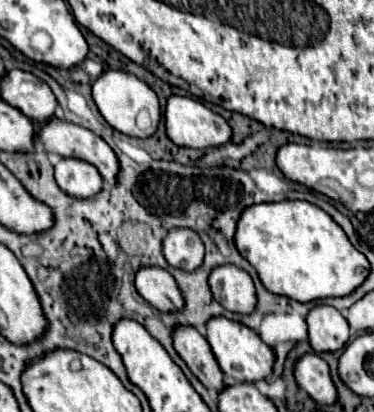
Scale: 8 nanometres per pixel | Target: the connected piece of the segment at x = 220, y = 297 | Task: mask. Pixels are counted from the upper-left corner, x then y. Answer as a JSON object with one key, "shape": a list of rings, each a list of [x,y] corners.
{"shape":[[[232,264],[216,266],[208,276],[208,286],[214,300],[226,310],[238,314],[254,310],[254,284],[246,270]]]}

